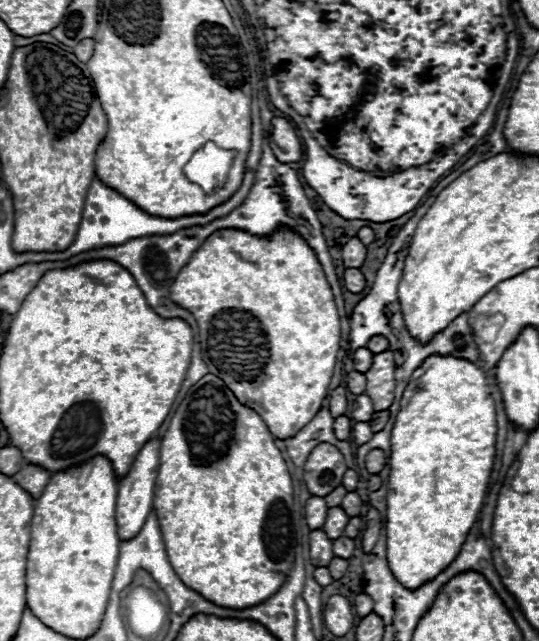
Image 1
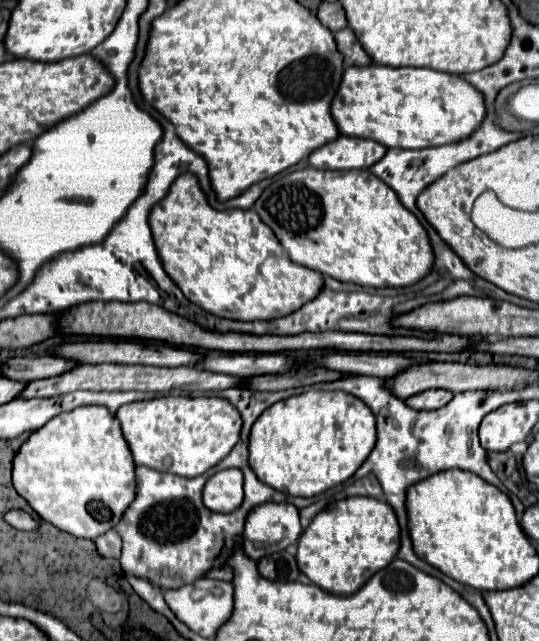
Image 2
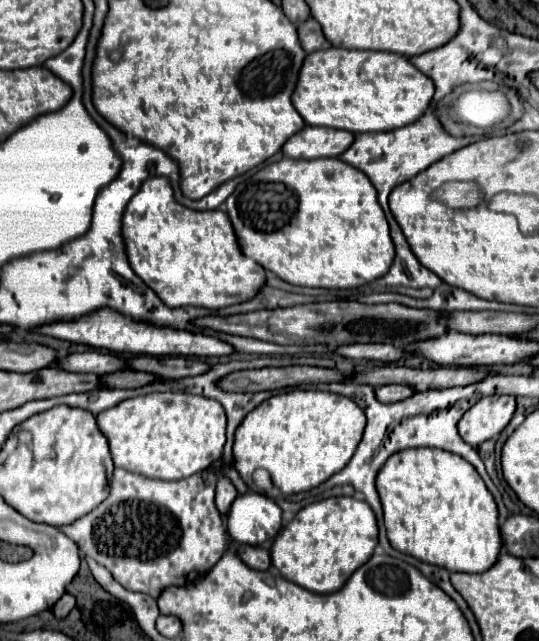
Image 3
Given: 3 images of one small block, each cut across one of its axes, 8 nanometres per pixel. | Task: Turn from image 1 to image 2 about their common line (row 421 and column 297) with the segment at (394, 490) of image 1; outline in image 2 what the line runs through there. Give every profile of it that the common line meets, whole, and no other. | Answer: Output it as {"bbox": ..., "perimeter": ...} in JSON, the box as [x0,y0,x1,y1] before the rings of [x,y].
{"bbox":[250,390,376,496],"perimeter":[[[308,390],[276,402],[250,432],[250,466],[256,476],[292,496],[314,496],[346,482],[376,446],[376,418],[352,394]]]}

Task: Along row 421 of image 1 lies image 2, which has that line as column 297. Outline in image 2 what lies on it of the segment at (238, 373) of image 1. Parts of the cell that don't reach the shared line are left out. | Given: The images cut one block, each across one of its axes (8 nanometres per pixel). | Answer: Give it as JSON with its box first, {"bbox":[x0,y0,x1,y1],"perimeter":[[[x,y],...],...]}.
{"bbox":[150,174,324,320],"perimeter":[[[182,174],[168,192],[168,196],[156,204],[150,212],[150,228],[164,262],[164,270],[180,286],[184,296],[200,306],[202,310],[228,320],[274,320],[288,316],[302,308],[306,302],[314,300],[324,288],[324,276],[306,266],[294,264],[280,244],[278,236],[270,226],[266,226],[260,216],[252,210],[214,210],[206,194],[202,192],[198,178],[194,174]]]}

